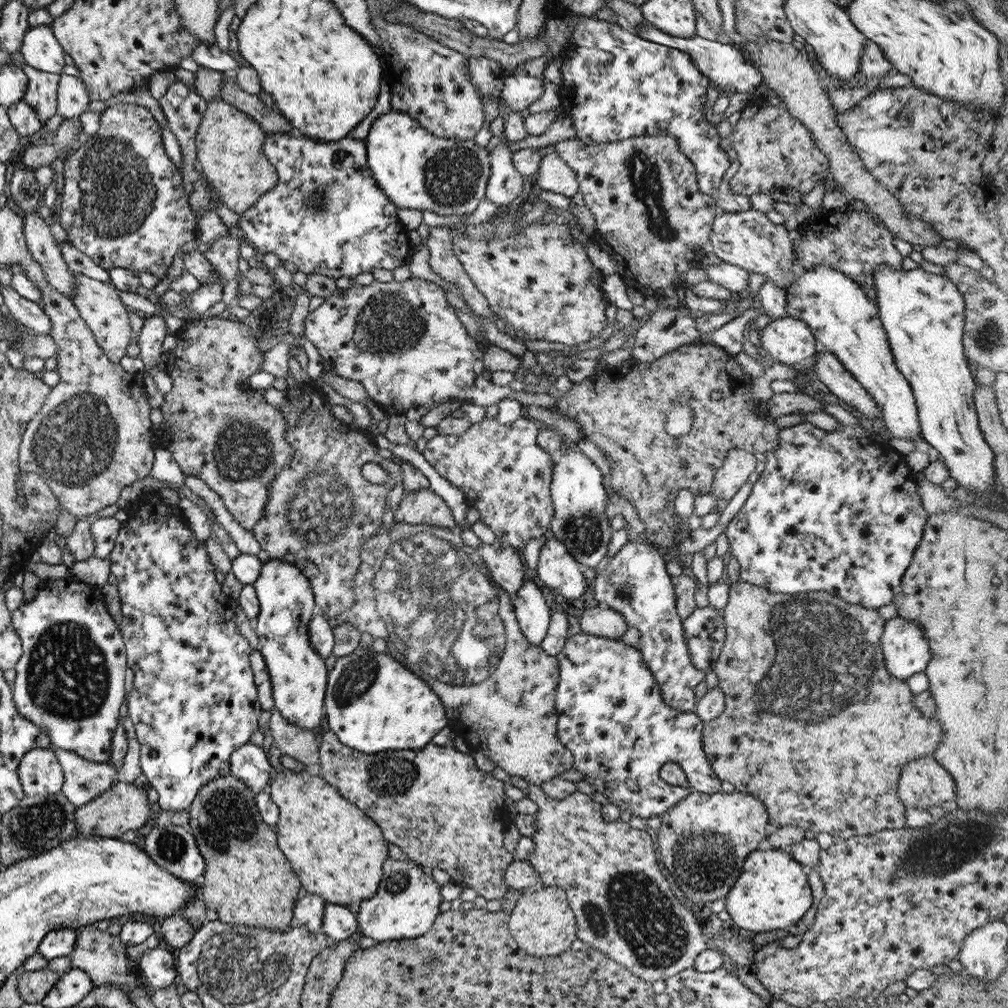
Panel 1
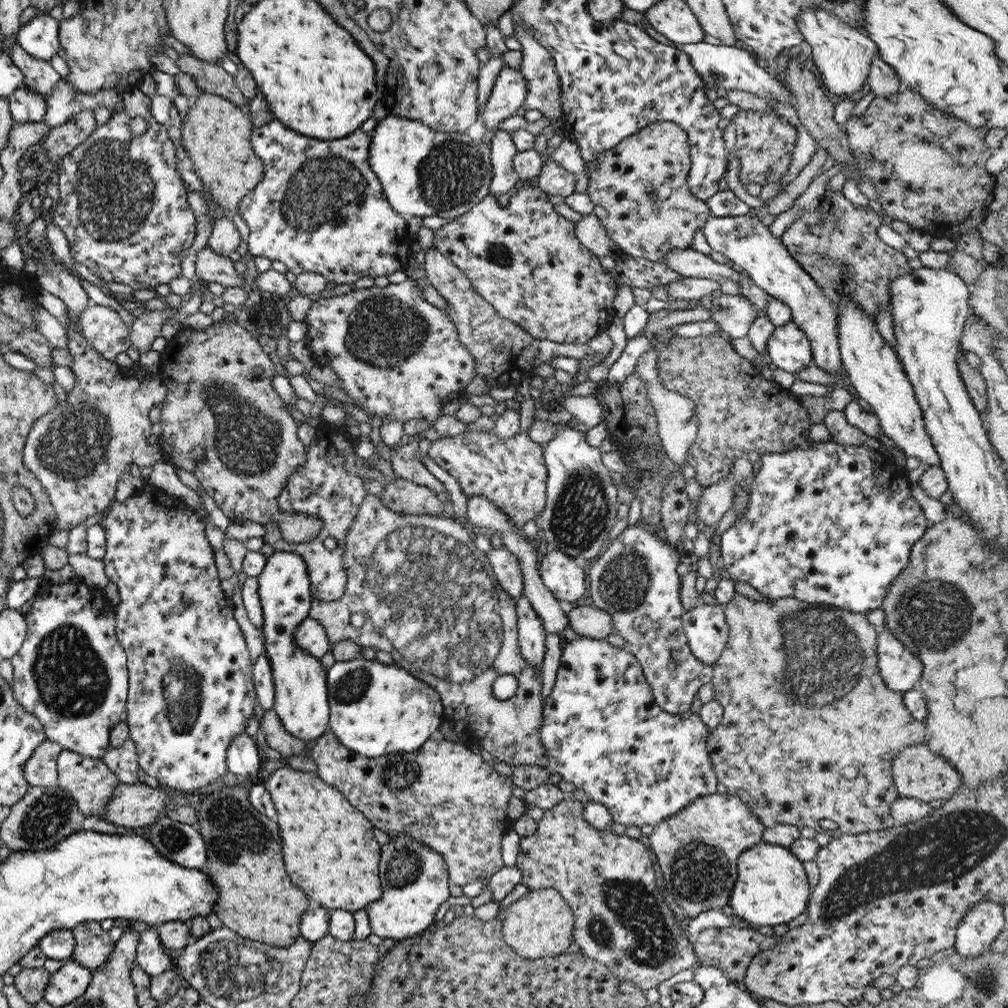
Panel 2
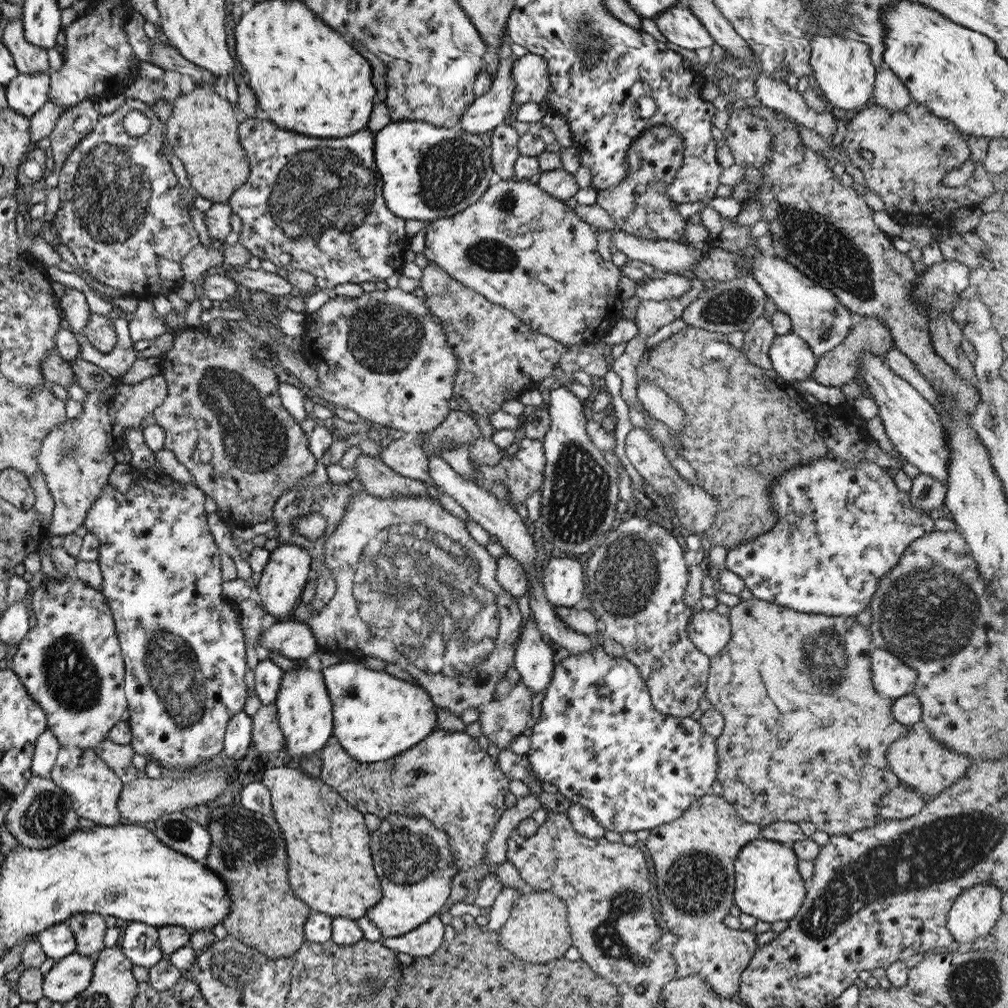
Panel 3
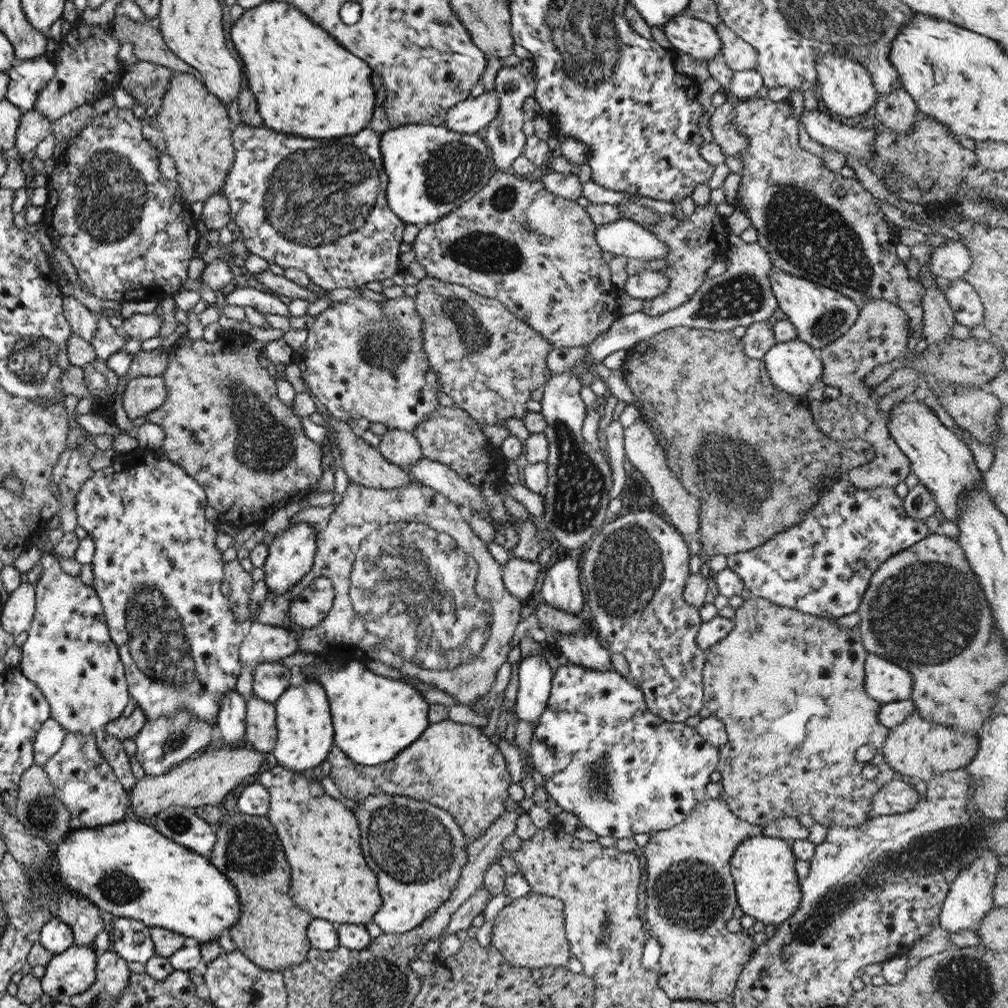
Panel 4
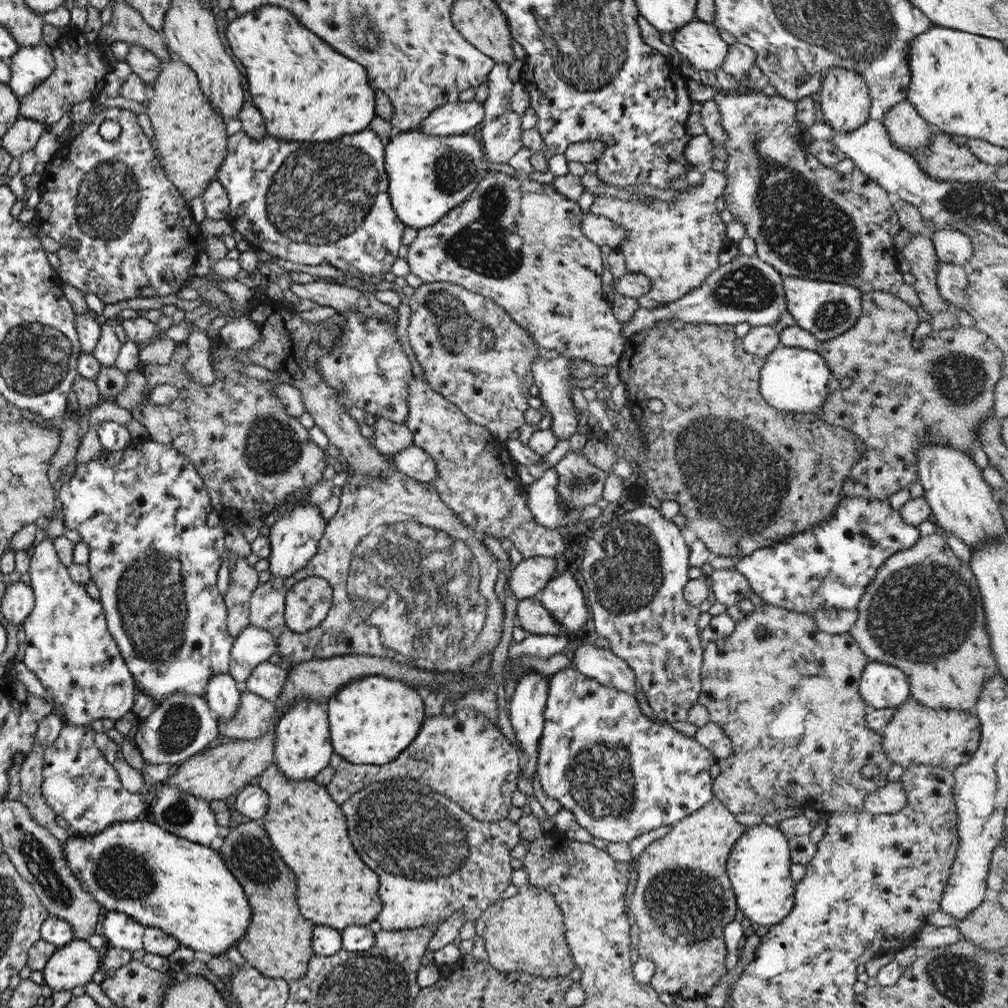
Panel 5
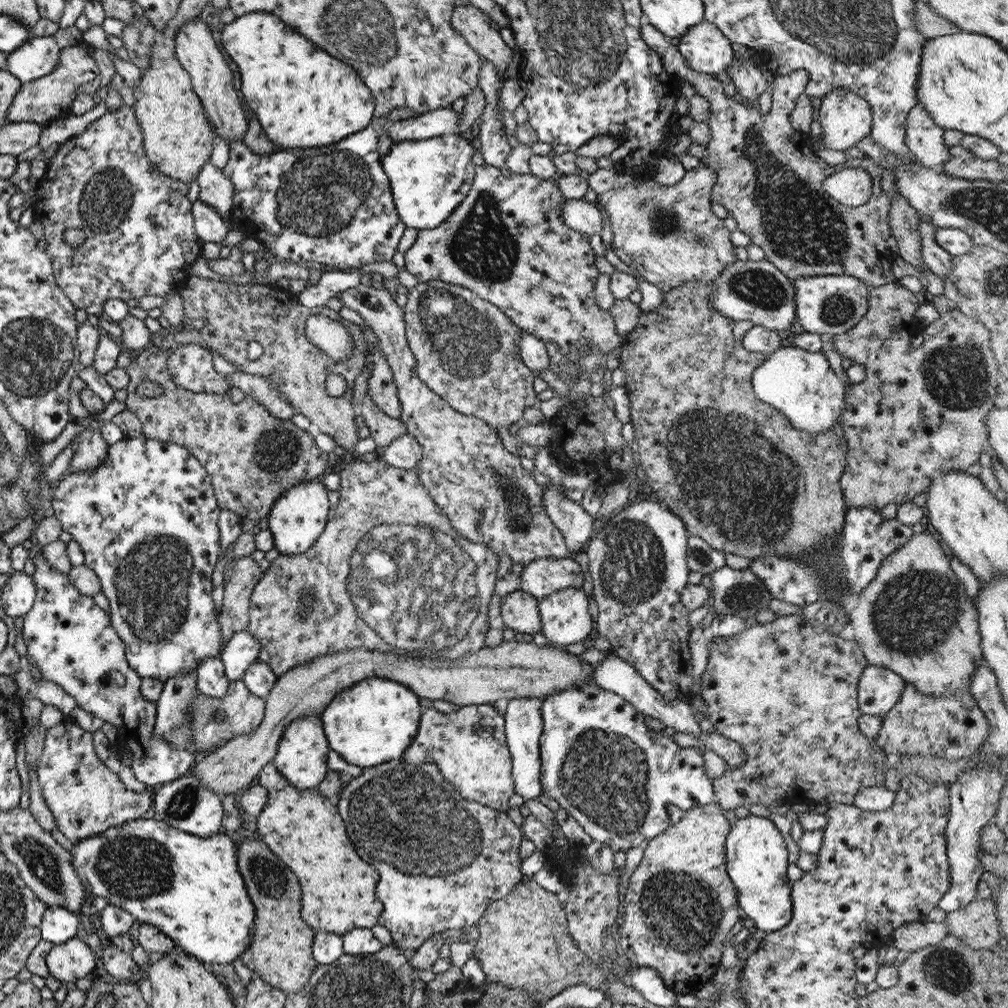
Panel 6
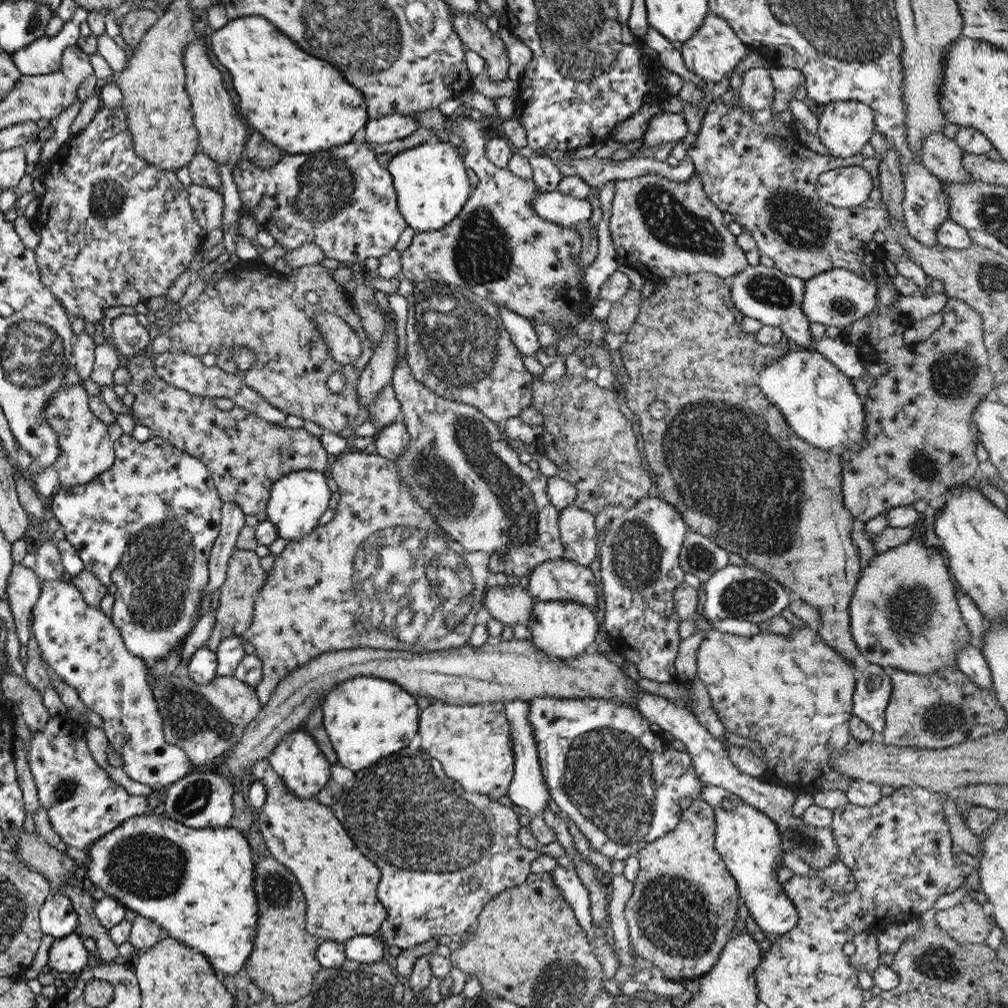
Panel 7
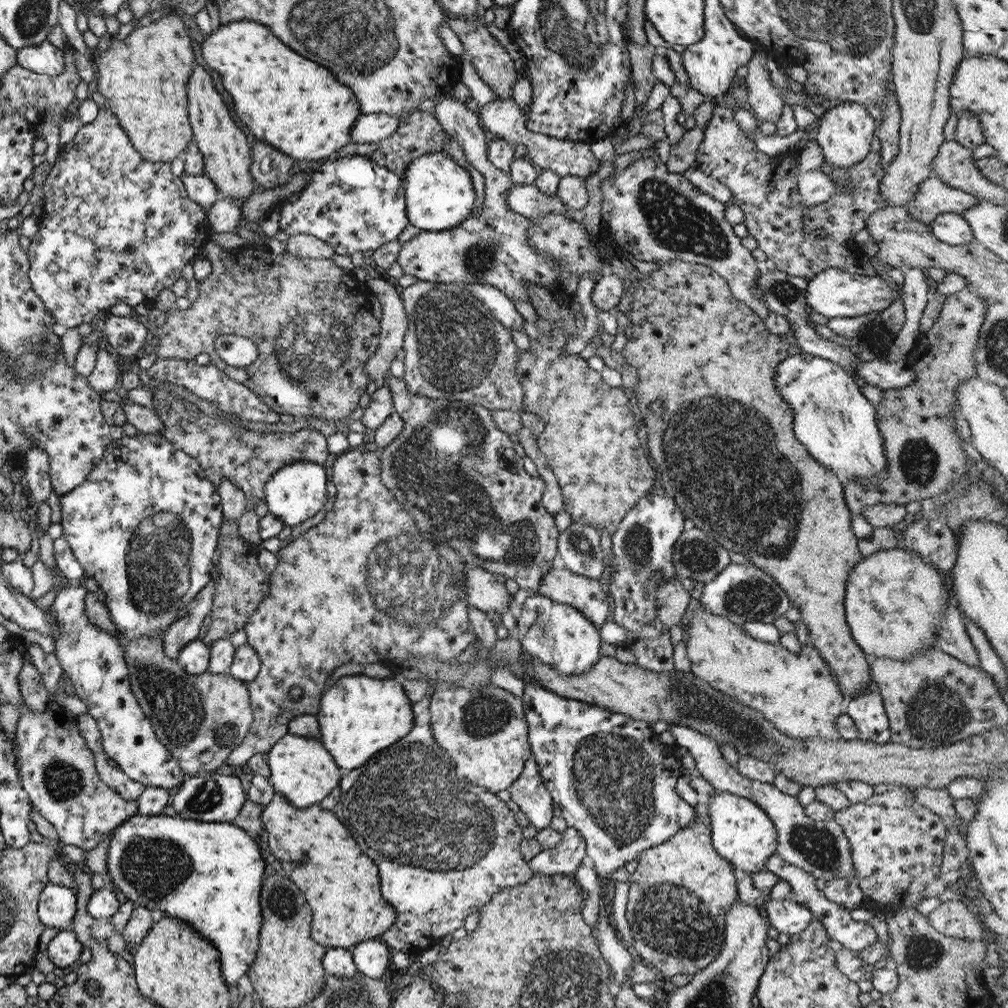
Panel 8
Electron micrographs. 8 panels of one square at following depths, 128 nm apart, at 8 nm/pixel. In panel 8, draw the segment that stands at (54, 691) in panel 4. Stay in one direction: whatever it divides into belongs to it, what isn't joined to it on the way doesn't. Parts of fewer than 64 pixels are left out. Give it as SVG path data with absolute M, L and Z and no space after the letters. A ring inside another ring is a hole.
M65 581L55 594L48 608L53 623L59 625L61 634L52 638L55 659L69 677L73 695L87 707L87 715L93 718L100 732L100 742L105 755L115 761L116 767L129 779L145 787L157 787L170 791L185 778L178 761L156 740L155 734L143 716L128 684L129 670L125 666L125 652L115 636L93 626L85 614L85 588Z

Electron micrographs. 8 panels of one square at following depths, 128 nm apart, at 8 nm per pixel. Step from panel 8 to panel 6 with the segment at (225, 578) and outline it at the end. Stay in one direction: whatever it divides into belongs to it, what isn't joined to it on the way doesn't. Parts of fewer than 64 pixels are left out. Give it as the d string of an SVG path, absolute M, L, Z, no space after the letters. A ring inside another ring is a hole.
M250 555L238 558L233 564L231 574L222 586L222 604L217 612L217 624L223 645L235 632L246 630L249 596L262 573Z

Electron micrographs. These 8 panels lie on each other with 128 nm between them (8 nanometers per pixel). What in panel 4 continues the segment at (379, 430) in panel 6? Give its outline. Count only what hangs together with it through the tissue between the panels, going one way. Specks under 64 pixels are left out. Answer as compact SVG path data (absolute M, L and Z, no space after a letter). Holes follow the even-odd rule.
M387 429L379 438L377 448L385 460L405 470L411 466L413 461L422 457L419 444L412 431Z

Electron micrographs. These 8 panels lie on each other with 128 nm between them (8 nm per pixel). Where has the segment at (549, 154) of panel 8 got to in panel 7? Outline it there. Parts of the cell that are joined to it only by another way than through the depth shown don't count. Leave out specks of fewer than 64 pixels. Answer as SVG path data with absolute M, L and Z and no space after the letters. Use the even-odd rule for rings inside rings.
M595 155L587 158L569 158L569 160L559 160L559 158L557 158L554 164L557 166L563 177L577 176L582 178L590 188L595 187L595 189L597 189L597 193L600 192L600 189L602 189L605 182L609 180L627 180L641 175L662 175L665 176L667 181L683 182L689 181L691 175L694 173L694 166L688 158L680 161L674 167L671 167L668 163L653 160L651 158L630 157L629 159L623 159L622 161L613 161L610 158L596 158Z

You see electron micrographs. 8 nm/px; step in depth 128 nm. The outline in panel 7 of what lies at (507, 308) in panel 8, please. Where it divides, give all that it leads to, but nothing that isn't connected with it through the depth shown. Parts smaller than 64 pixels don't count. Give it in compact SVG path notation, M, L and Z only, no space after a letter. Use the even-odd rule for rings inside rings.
M497 305L497 310L499 310L499 318L501 318L503 328L508 332L509 339L519 350L519 353L534 356L536 349L541 346L529 320L509 311L509 309L505 309L503 305Z

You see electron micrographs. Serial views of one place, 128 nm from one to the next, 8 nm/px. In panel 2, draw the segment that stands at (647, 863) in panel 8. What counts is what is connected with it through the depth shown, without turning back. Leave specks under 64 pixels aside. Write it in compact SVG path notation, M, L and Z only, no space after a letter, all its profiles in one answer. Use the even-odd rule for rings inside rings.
M726 793L698 796L691 804L681 808L677 814L653 827L653 832L647 835L649 848L655 855L666 890L671 894L673 902L683 910L683 916L688 921L705 910L720 909L728 904L729 894L737 874L737 857L746 848L762 842L763 830L764 827L755 816L752 816L745 804L741 802L741 798L729 796ZM734 926L720 929L706 928L699 931L692 941L693 952L695 952L695 958L697 958L695 966L720 969L727 976L729 982L740 984L753 956L757 952L775 945L780 938L778 936L767 937L758 933L757 930L742 929Z

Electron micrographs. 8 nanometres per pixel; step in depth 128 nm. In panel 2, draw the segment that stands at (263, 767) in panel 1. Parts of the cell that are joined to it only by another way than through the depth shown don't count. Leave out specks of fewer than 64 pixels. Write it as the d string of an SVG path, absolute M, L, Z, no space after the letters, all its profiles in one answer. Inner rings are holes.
M245 730L233 737L227 746L225 756L226 770L239 776L239 779L257 774L259 769L256 742Z

